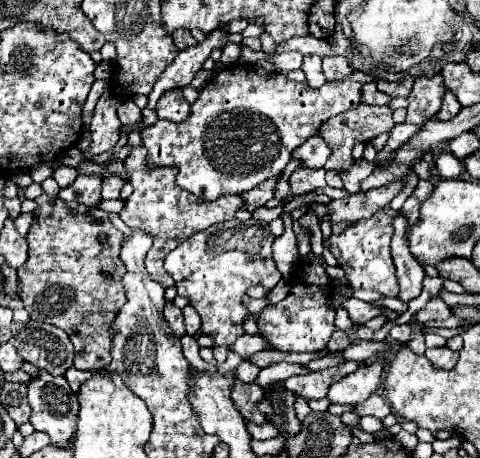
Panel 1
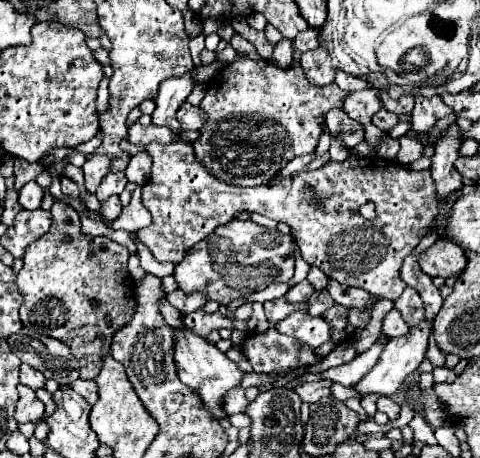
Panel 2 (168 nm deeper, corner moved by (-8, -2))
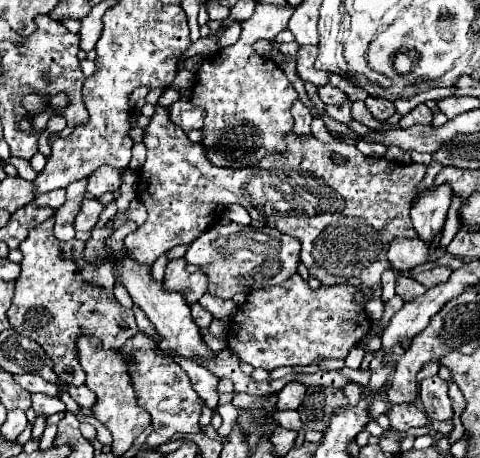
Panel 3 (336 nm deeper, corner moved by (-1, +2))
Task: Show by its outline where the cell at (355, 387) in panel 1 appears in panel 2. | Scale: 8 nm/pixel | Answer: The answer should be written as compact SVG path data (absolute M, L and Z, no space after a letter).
M420 321L420 325L414 325L410 327L410 331L402 337L394 337L388 341L388 345L384 347L378 363L372 367L372 371L360 381L354 385L354 389L362 395L368 395L368 393L380 393L380 395L392 395L402 383L404 379L414 373L418 369L418 365L424 361L424 355L426 355L426 349L428 349L428 337L432 335L432 321Z

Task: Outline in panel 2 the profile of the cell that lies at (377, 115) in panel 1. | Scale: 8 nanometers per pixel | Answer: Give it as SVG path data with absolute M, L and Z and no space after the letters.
M380 109L380 111L372 117L372 123L374 123L378 129L382 129L384 133L388 133L388 131L398 123L398 115L396 115L396 113L390 113L390 111L386 111L386 109Z

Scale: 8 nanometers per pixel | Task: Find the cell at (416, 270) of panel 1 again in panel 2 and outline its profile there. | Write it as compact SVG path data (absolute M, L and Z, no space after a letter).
M406 287L404 293L398 297L394 307L400 311L402 319L408 325L418 325L424 319L424 309L422 309L422 299L412 287Z

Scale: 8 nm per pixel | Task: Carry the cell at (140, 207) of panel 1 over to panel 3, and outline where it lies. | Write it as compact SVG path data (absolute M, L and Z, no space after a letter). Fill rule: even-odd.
M155 105L155 113L145 129L143 143L147 147L147 161L139 171L137 195L147 207L147 221L133 233L125 237L125 247L129 255L141 265L153 265L153 261L167 253L175 245L189 245L199 237L205 229L213 227L219 221L219 213L223 207L231 203L243 205L249 215L257 221L263 221L267 227L275 227L281 233L287 233L301 241L301 261L309 269L309 275L319 279L323 285L363 285L373 289L381 285L381 275L391 269L387 259L387 251L393 239L399 237L417 237L413 229L409 209L415 197L417 185L423 181L427 165L411 163L403 165L397 161L389 161L385 157L367 157L357 151L355 145L333 143L323 145L313 135L303 141L289 133L289 141L285 151L271 153L257 167L247 169L225 169L215 167L207 161L205 149L201 145L189 141L183 129L171 123L169 109ZM337 151L345 157L345 163L335 163L331 153Z

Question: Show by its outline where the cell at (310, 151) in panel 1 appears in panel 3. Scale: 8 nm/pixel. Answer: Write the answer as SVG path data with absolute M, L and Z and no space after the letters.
M325 105L325 113L329 119L335 119L339 123L351 123L353 117L351 117L351 107L349 105Z

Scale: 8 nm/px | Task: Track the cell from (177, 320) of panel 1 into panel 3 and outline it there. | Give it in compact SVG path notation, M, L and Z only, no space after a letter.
M183 257L167 263L163 283L165 283L165 287L169 287L169 291L183 293L183 297L189 305L199 301L203 297L203 293L207 291L205 273L201 269L197 269L195 265L187 263Z

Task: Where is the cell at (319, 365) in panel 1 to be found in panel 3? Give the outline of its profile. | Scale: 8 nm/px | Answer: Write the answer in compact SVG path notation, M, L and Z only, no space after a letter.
M395 271L385 273L385 277L383 277L383 293L381 293L383 301L389 301L395 295L395 277L397 277Z

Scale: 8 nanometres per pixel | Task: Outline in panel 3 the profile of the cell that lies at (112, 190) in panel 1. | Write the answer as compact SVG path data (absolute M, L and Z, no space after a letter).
M83 199L79 217L75 219L75 229L77 231L91 231L93 225L97 225L99 215L103 213L101 209L105 209L105 205L99 199Z

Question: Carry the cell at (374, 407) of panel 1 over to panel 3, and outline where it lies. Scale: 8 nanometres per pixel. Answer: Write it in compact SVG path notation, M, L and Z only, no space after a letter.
M391 403L389 405L389 411L385 413L391 421L391 429L397 429L397 431L407 431L411 427L421 427L421 425L427 425L427 415L417 409L415 405L407 405L407 403Z

